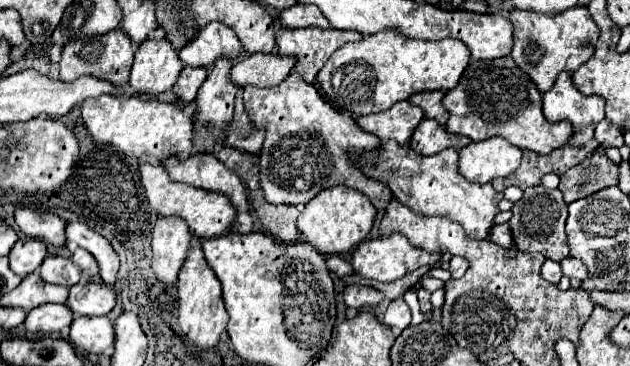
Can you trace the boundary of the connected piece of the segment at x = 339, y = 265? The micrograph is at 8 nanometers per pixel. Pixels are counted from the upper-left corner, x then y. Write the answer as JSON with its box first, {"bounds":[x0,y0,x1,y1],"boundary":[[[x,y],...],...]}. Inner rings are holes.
{"bounds":[327,255,355,277],"boundary":[[[339,255],[329,257],[329,259],[327,259],[327,267],[329,267],[329,271],[335,273],[337,277],[345,277],[345,275],[353,275],[353,273],[355,273],[353,267],[351,267],[351,263],[347,263],[347,261],[345,261],[343,257],[339,257]]]}

